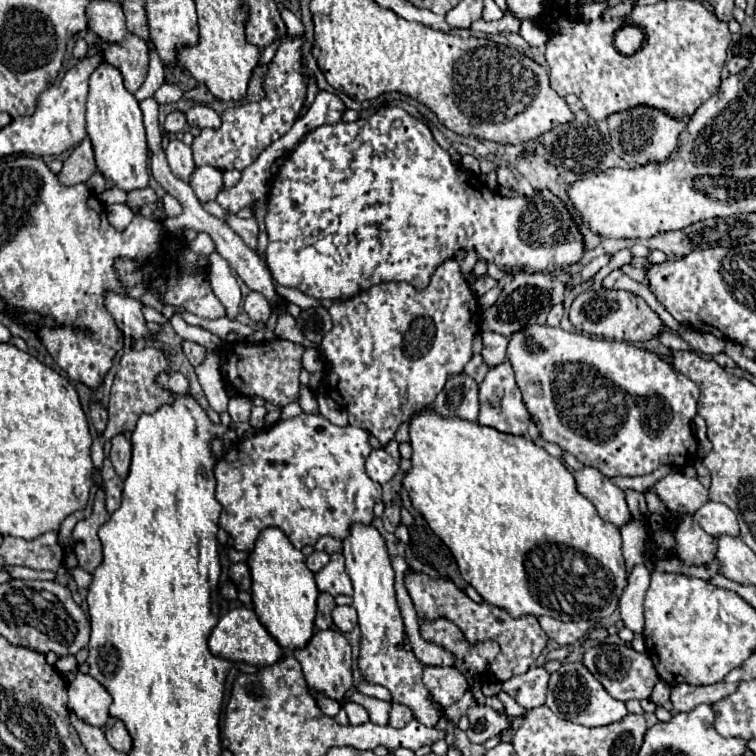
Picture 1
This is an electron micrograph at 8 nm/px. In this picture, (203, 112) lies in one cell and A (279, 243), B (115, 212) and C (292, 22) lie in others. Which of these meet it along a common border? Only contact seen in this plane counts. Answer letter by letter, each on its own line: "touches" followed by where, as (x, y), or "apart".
A: apart
B: apart
C: apart

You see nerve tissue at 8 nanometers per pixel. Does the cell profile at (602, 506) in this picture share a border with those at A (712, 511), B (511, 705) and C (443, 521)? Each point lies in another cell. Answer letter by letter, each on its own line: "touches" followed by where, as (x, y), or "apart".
A: apart
B: apart
C: touches (593, 504)

